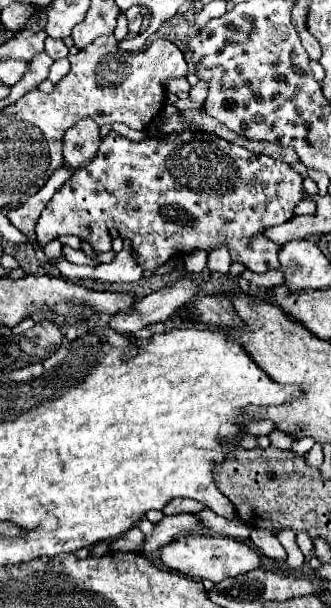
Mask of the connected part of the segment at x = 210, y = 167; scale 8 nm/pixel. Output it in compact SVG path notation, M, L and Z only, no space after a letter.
M179 130L159 138L131 142L111 132L103 140L93 162L83 166L83 170L77 170L47 202L35 234L43 246L53 238L73 234L77 238L85 238L95 250L107 252L111 248L109 230L117 230L121 238L131 240L143 270L155 270L177 252L187 254L197 248L209 252L213 248L227 246L233 262L241 262L253 272L267 272L271 268L279 268L277 254L281 246L263 238L263 230L291 220L295 206L305 198L307 190L303 188L303 178L287 162L255 154L245 146L227 142L215 134Z

